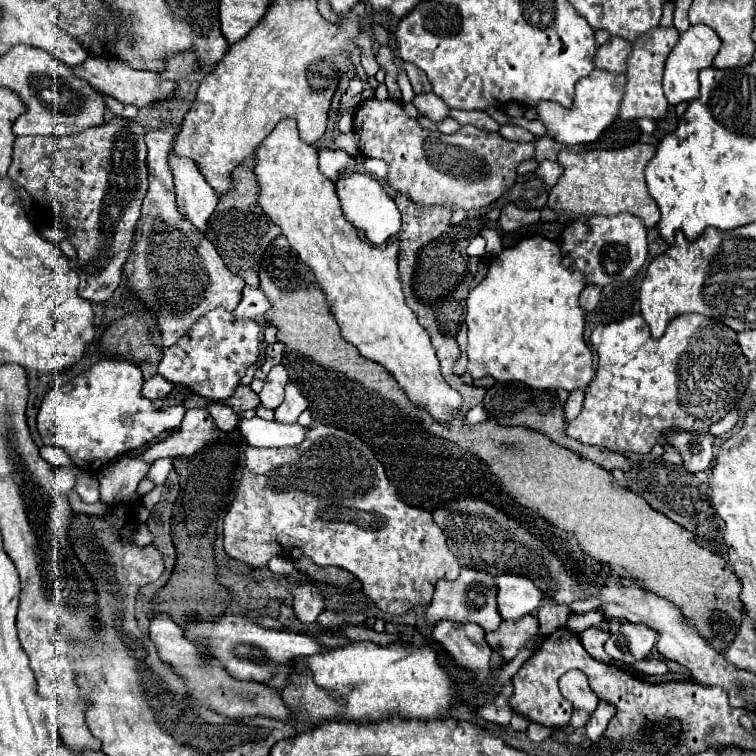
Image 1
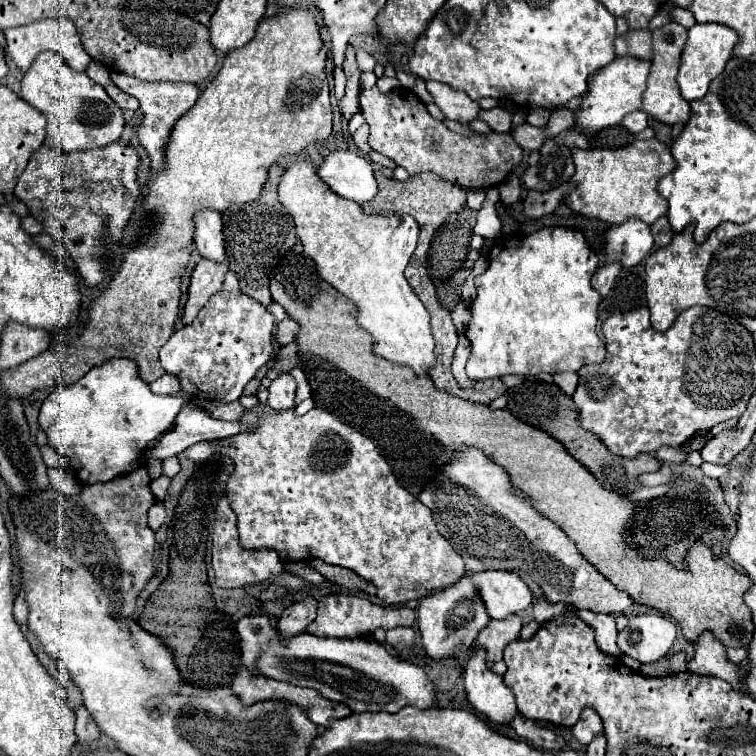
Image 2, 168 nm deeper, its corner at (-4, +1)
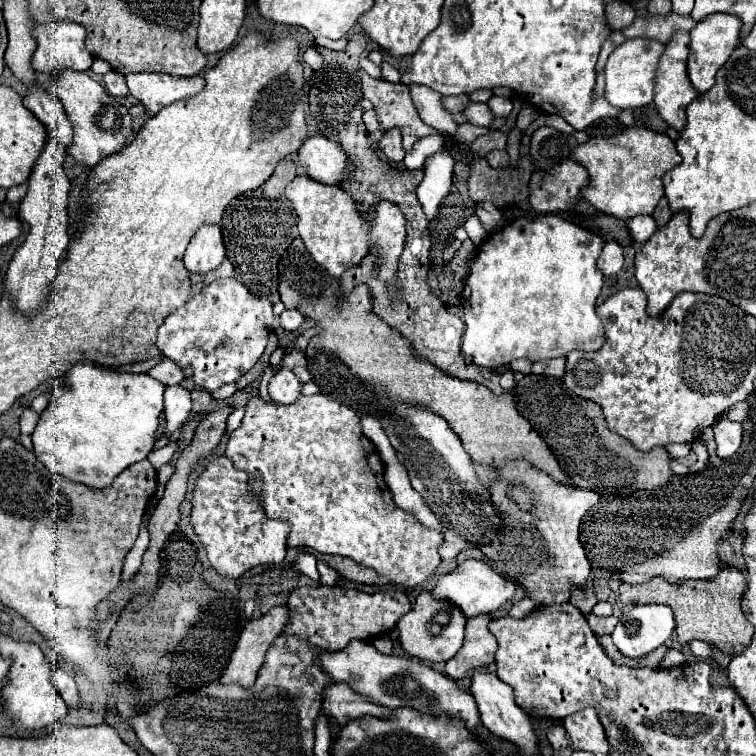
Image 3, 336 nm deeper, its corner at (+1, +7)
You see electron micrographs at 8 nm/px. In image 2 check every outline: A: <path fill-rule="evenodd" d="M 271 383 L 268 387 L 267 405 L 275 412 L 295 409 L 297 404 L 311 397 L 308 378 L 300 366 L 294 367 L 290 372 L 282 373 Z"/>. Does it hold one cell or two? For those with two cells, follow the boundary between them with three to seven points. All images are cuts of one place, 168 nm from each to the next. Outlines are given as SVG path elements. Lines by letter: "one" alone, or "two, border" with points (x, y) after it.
A: two, border (290, 372), (296, 386), (294, 395), (294, 402), (296, 404)

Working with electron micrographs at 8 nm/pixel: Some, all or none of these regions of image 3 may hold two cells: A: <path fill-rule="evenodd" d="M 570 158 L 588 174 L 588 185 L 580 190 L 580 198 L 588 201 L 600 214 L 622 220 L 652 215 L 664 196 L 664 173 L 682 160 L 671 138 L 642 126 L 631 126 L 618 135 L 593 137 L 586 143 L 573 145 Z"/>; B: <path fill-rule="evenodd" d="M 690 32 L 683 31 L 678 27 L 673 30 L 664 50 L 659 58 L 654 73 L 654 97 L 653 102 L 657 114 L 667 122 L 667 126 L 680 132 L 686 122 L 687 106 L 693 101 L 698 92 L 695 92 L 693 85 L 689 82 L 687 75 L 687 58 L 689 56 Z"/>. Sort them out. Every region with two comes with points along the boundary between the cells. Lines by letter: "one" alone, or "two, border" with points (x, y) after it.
A: one
B: one

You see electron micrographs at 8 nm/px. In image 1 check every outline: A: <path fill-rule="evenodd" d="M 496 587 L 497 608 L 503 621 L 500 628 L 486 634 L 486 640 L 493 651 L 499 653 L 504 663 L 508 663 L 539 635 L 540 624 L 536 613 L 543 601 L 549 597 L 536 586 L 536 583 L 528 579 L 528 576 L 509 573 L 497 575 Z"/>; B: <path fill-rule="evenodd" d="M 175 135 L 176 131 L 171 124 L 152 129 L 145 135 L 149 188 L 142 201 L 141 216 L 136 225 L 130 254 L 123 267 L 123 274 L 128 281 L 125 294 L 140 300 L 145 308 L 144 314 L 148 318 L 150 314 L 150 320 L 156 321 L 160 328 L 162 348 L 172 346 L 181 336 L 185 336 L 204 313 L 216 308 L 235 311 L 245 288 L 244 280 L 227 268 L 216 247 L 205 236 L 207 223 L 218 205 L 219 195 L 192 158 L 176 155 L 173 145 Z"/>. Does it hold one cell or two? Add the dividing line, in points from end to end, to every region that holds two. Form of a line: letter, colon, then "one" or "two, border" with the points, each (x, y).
A: two, border (535, 614), (524, 615), (517, 620), (503, 620)
B: two, border (173, 146), (166, 154), (166, 161), (172, 175), (177, 209), (198, 230), (204, 233)

